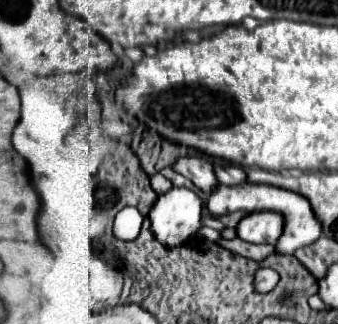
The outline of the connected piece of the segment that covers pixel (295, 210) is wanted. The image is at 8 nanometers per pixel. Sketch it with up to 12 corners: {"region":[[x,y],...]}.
{"region":[[220,185],[212,217],[246,211],[286,215],[280,255],[312,245],[322,223],[310,201],[272,185]]}

